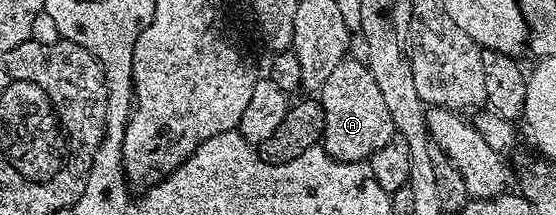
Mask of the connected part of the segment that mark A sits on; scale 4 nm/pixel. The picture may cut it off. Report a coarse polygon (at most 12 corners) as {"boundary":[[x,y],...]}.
{"boundary":[[366,62],[323,82],[321,146],[362,164],[396,138]]}

